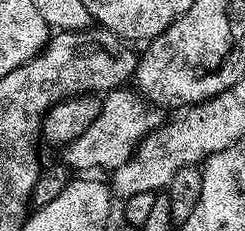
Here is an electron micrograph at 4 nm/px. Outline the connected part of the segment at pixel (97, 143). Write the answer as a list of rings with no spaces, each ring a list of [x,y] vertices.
[[[130,87],[112,88],[110,92],[102,97],[99,113],[97,114],[97,118],[93,118],[93,124],[89,126],[89,130],[85,130],[85,134],[81,134],[81,138],[77,138],[73,143],[66,145],[62,149],[62,163],[68,169],[74,170],[76,168],[79,171],[76,173],[79,174],[90,173],[87,172],[90,168],[117,169],[135,153],[135,149],[138,148],[139,143],[146,136],[151,135],[156,128],[164,123],[165,117],[162,115],[164,116],[164,113],[156,105],[147,103],[138,92],[132,90]]]

